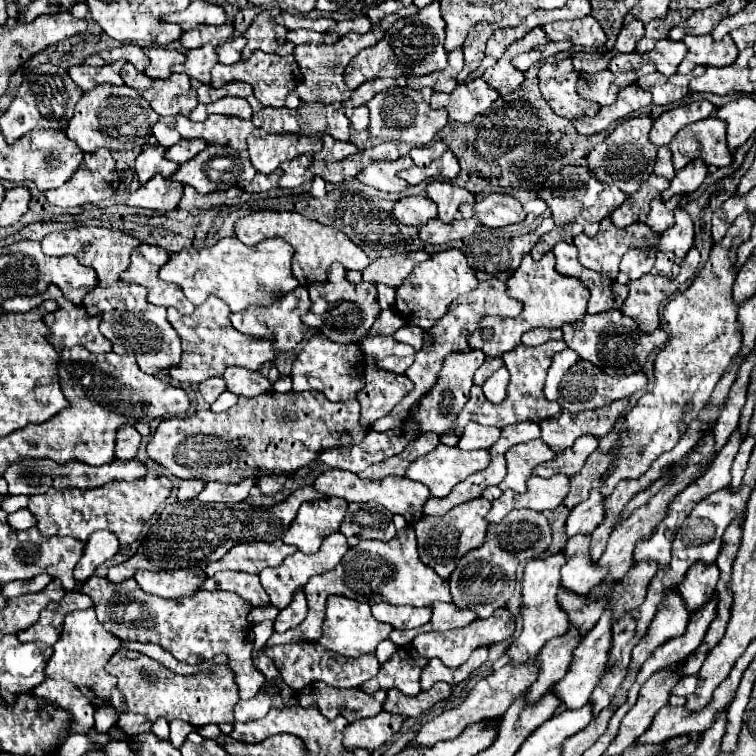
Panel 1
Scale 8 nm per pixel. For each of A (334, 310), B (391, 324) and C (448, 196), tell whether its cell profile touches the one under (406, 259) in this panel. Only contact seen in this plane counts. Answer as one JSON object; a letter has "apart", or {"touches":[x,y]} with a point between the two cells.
{"A":{"touches":[357,282]},"B":"apart","C":"apart"}

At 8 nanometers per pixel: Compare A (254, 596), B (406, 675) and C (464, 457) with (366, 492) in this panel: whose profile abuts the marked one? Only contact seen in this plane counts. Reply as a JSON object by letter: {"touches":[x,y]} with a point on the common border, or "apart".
{"A":"apart","B":"apart","C":{"touches":[420,483]}}

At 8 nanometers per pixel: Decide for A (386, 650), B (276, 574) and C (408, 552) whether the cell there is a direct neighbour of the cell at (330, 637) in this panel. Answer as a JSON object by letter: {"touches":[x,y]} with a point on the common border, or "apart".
{"A":{"touches":[378,644]},"B":"apart","C":{"touches":[325,608]}}

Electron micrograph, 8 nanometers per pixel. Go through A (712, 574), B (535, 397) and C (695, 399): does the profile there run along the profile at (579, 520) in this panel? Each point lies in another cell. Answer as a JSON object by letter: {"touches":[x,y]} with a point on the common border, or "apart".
{"A":"apart","B":"apart","C":{"touches":[600,490]}}

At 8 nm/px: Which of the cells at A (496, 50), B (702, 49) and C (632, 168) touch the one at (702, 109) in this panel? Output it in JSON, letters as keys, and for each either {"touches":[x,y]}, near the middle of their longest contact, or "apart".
{"A":"apart","B":"apart","C":{"touches":[649,134]}}

